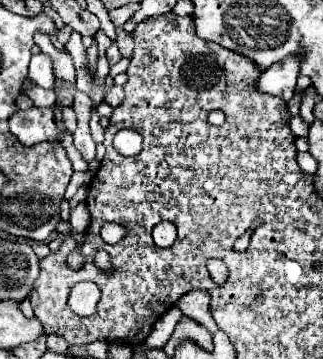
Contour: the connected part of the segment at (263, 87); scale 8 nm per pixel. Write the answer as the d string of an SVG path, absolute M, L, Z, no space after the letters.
M288 56L282 62L270 66L266 72L262 72L262 76L256 80L256 90L262 94L278 96L282 100L290 100L298 80L298 70L300 56Z

